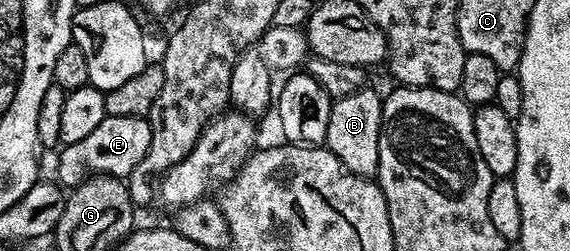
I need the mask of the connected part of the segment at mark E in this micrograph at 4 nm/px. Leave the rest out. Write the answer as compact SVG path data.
M105 115L102 125L94 129L82 141L63 144L59 148L60 160L56 163L56 175L60 187L71 189L86 178L86 173L94 175L115 175L128 177L134 165L146 157L146 149L150 149L152 127L147 118L114 117Z

